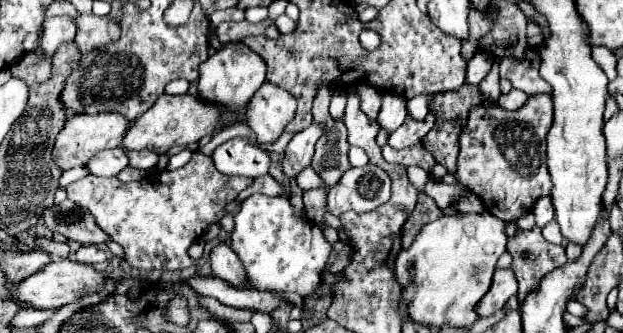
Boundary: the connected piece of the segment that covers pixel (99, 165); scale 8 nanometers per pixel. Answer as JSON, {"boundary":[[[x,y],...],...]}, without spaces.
{"boundary":[[[121,147],[109,149],[109,151],[99,151],[89,159],[85,165],[91,175],[97,177],[115,177],[123,167],[127,167],[127,151],[121,151]]]}

